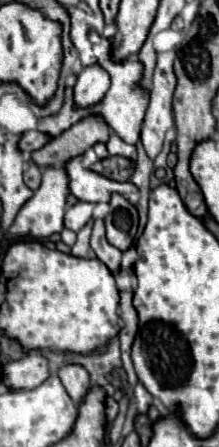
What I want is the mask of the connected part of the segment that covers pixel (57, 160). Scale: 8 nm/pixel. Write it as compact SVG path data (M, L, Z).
M88 116L74 124L70 130L62 132L58 138L52 138L50 144L30 154L32 162L42 166L62 166L66 160L84 154L96 142L106 142L110 128L98 116Z

